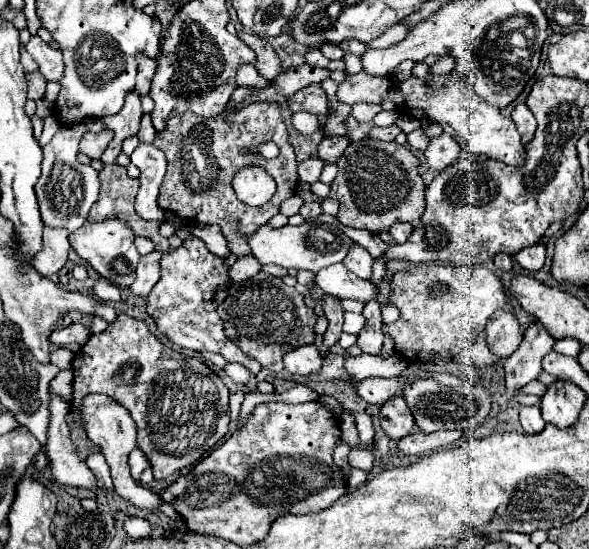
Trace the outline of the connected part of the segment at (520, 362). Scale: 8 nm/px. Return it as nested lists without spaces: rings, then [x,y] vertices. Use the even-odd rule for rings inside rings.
[[[533,321],[525,329],[523,343],[503,363],[505,379],[507,379],[507,393],[511,397],[515,395],[519,387],[537,379],[537,375],[541,373],[541,359],[553,349],[553,343],[555,339],[547,333],[545,327],[541,327],[539,321]]]

